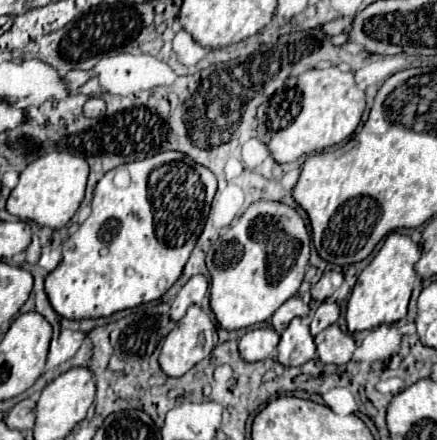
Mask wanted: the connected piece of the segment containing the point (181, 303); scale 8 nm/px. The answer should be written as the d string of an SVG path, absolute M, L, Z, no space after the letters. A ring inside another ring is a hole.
M203 275L191 277L191 279L181 287L181 291L177 293L177 297L175 297L173 305L171 305L171 319L173 319L173 321L179 321L179 319L185 315L185 311L187 311L189 305L201 303L203 297L207 295L207 287L209 287L209 283L207 283L207 279L205 279Z

